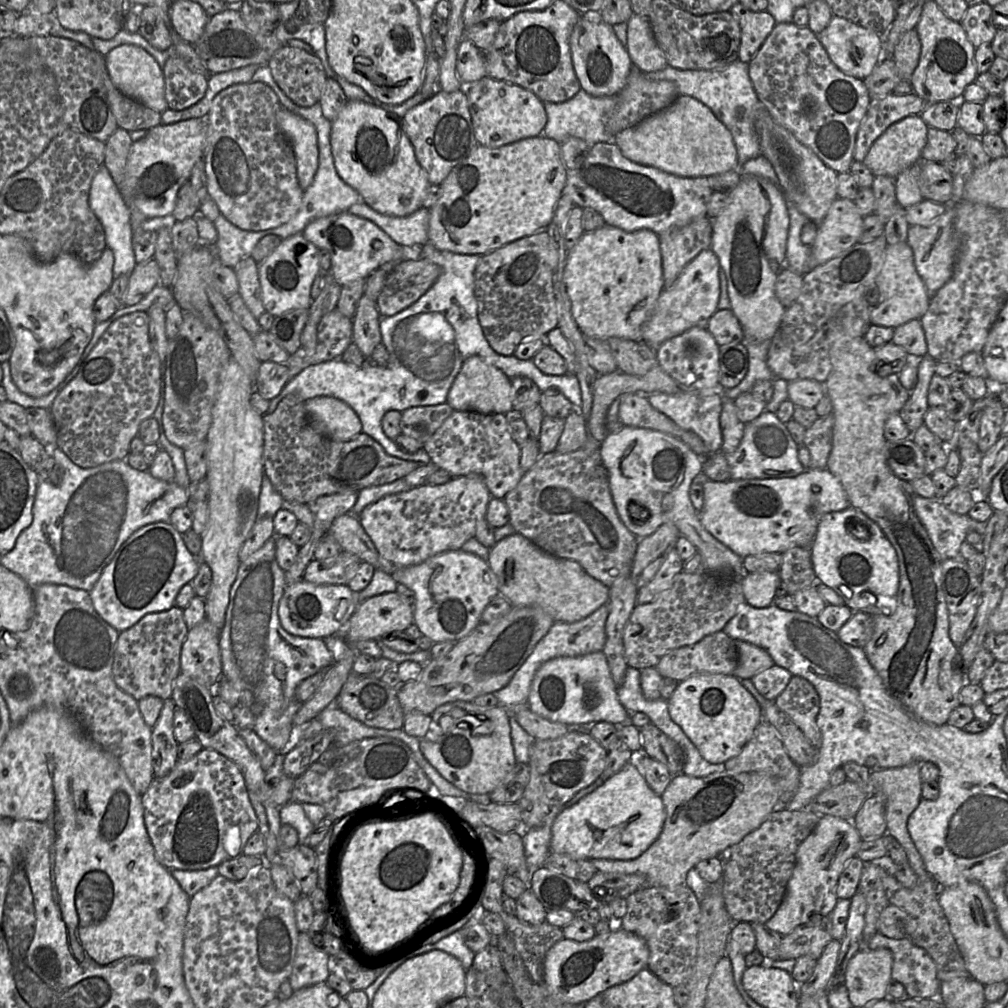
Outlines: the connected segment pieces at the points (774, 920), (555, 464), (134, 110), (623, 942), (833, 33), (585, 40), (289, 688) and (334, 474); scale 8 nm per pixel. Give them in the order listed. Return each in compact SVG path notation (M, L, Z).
M825 815L813 832L800 844L796 864L787 883L786 893L774 915L765 926L782 936L814 916L828 916L834 910L838 897L838 880L847 862L856 856L862 838L852 821Z
M580 448L565 454L554 451L541 455L503 499L509 510L509 523L515 532L547 553L578 562L592 578L609 588L617 579L630 575L639 541L619 518L600 449Z
M105 79L108 100L118 128L128 132L136 130L150 130L161 124L161 113L142 103L124 95L111 81Z
M622 929L584 942L562 939L544 959L544 981L549 993L565 1004L584 1005L603 991L625 983L647 968L649 949L638 935Z
M833 15L828 26L817 37L833 64L849 76L863 80L882 60L882 36L845 18Z
M581 14L570 35L569 45L576 77L585 92L595 97L613 96L626 85L633 63L612 26L604 21L590 22Z
M275 537L270 538L265 544L258 549L256 552L251 554L248 558L240 562L236 579L231 586L230 596L229 596L229 604L227 606L226 615L225 615L225 624L220 631L220 654L221 654L221 663L222 663L222 675L225 676L230 682L244 682L252 686L254 696L258 703L261 704L261 713L257 717L253 730L255 733L265 741L270 747L282 747L282 749L286 749L289 747L295 738L295 728L293 725L293 718L296 713L301 709L302 704L296 698L296 688L298 685L308 679L309 677L315 675L319 671L324 668L329 668L331 665L335 663L332 653L327 648L325 642L321 638L308 638L308 637L300 637L292 635L286 632L281 626L279 615L278 615L278 607L280 600L284 594L286 588L285 582L285 571L283 571L277 560L276 560L276 546L275 546Z
M289 394L273 413L263 416L264 475L286 504L308 504L322 496L389 484L423 465L391 456L364 432L344 442L330 439L311 425L305 402L299 395Z

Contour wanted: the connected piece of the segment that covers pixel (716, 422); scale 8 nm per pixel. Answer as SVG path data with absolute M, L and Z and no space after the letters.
M720 390L715 392L684 392L668 394L651 394L647 397L649 404L658 412L672 420L678 427L691 431L701 438L709 454L721 452L722 434L720 414L723 398Z

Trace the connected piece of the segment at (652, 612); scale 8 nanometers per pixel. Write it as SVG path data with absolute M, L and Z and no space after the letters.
M678 573L671 585L654 601L637 604L624 628L624 657L629 667L655 668L669 651L689 646L705 636L721 631L739 605L745 603L742 574Z

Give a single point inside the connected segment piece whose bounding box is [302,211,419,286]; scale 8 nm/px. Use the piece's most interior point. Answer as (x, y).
(358, 247)

